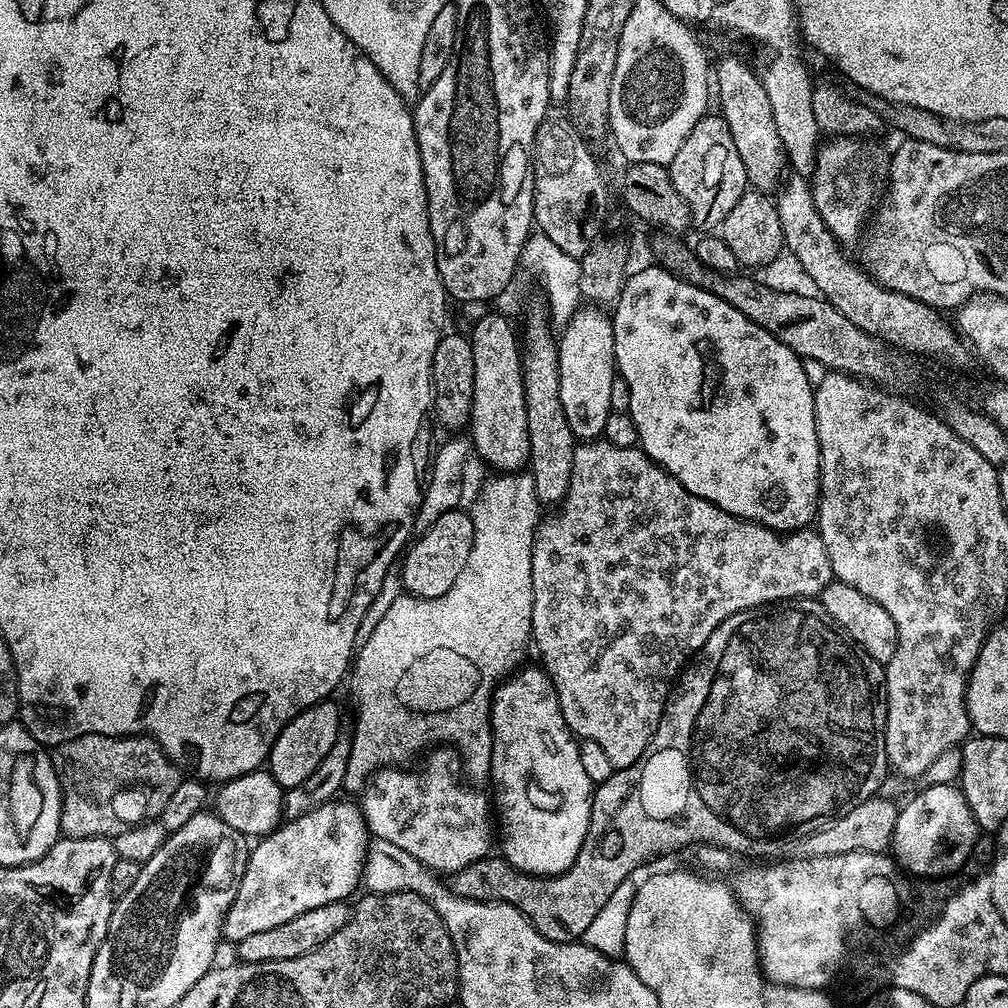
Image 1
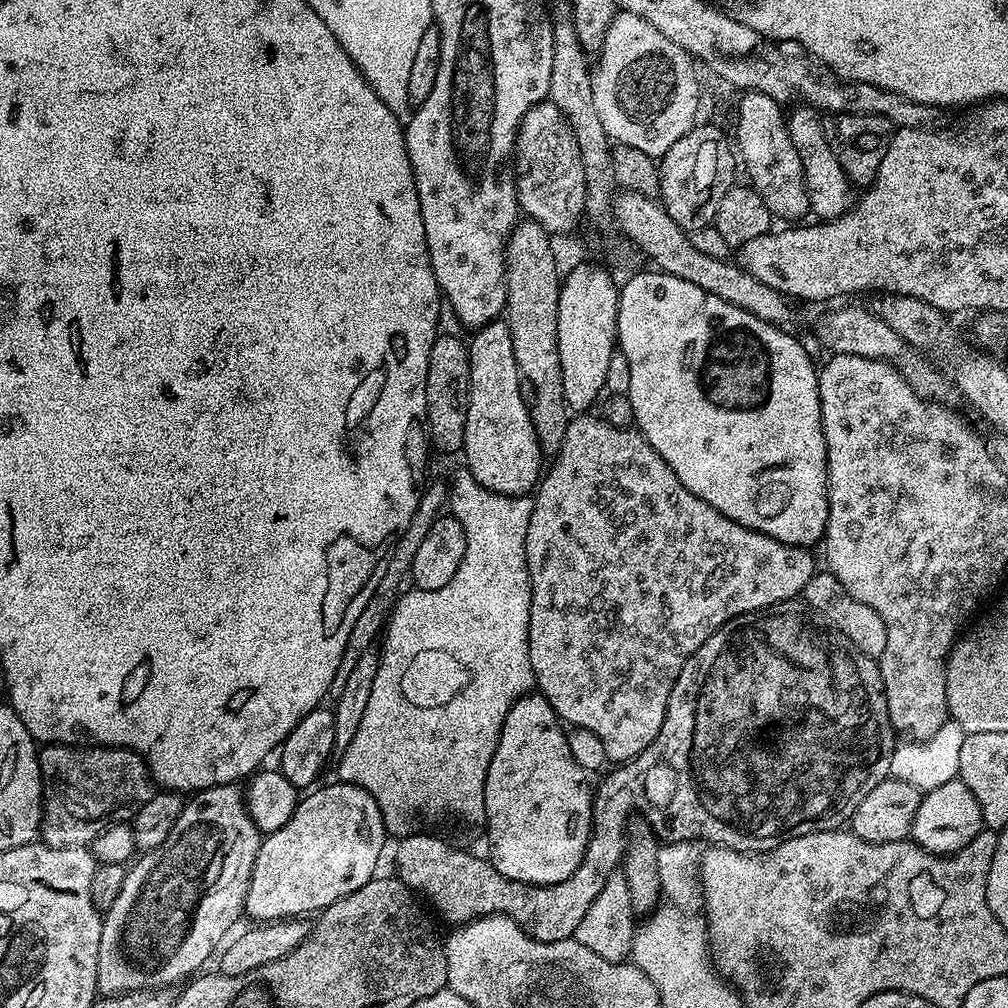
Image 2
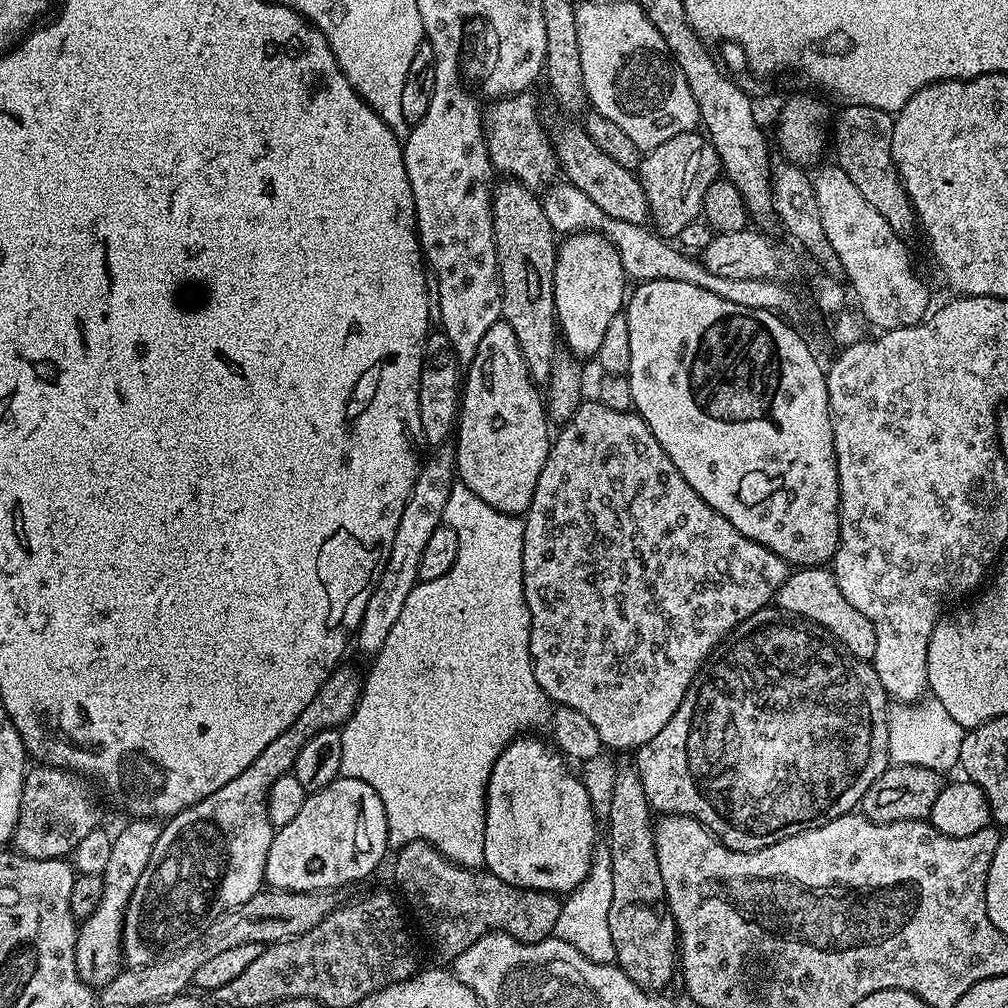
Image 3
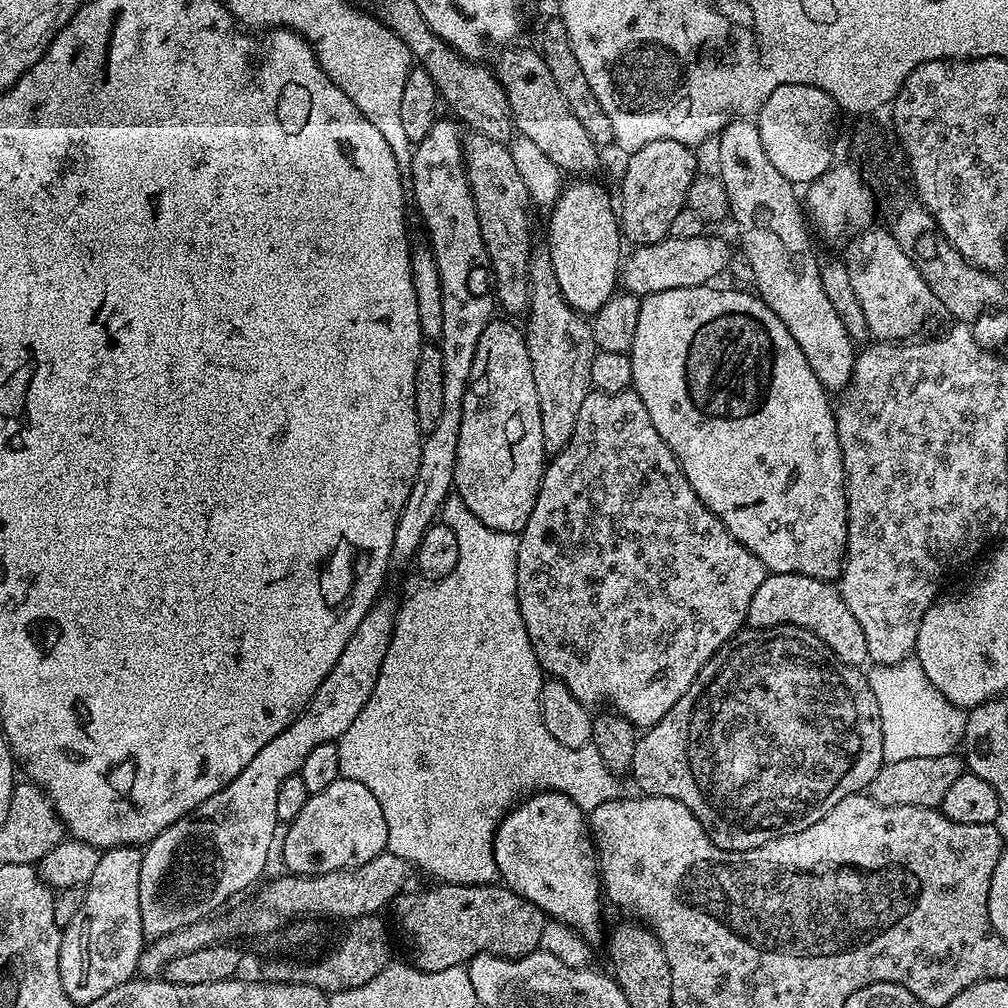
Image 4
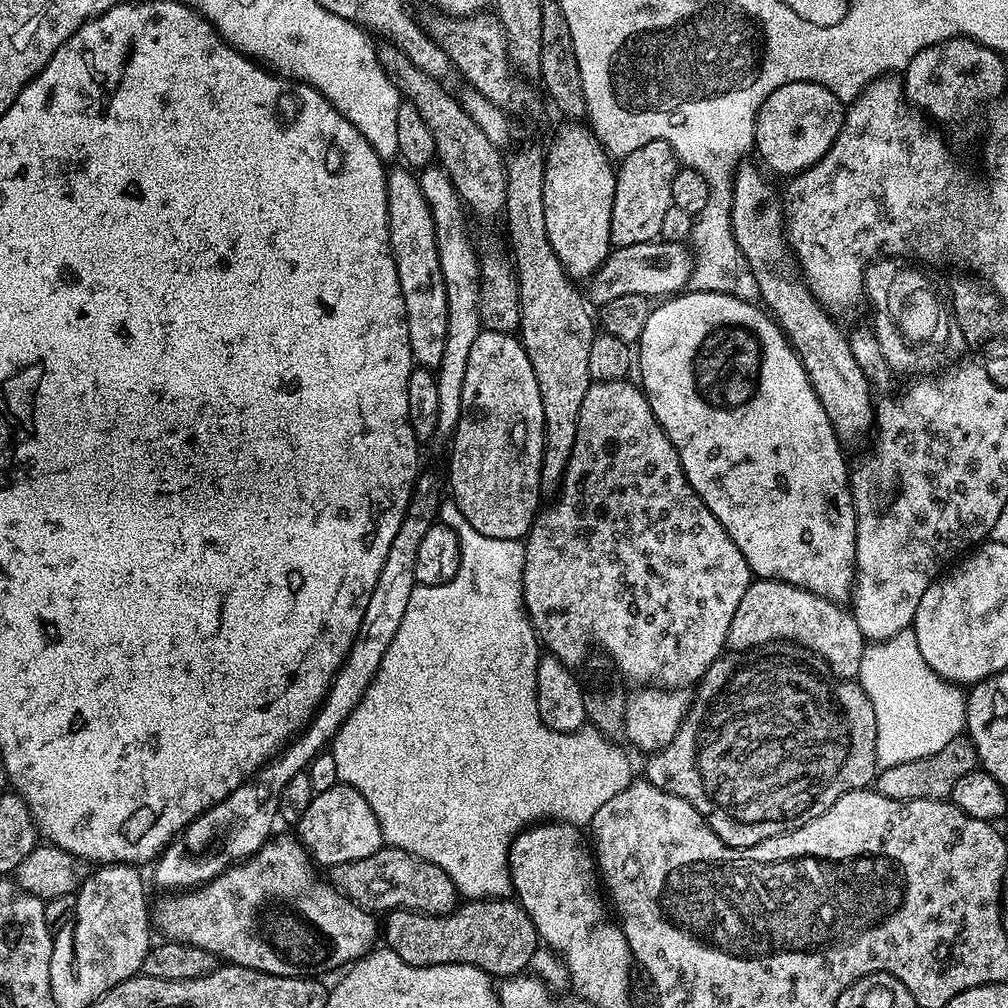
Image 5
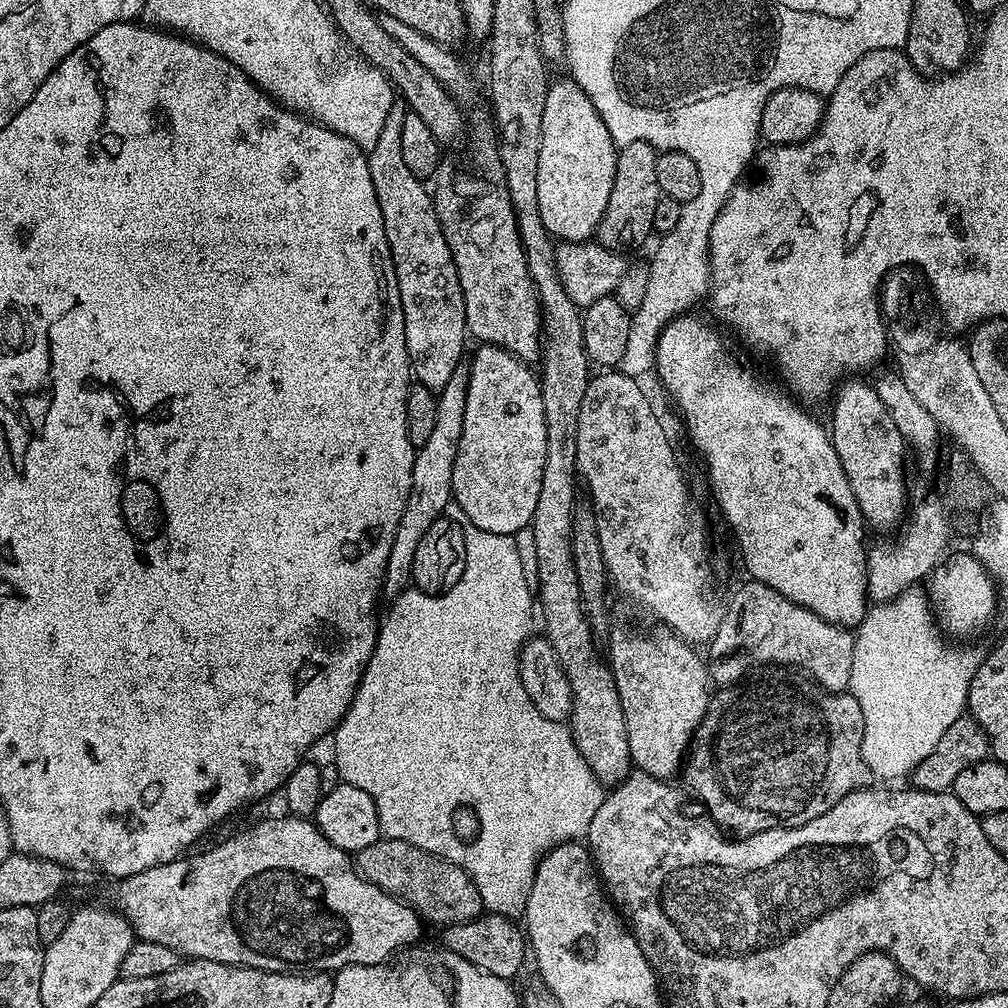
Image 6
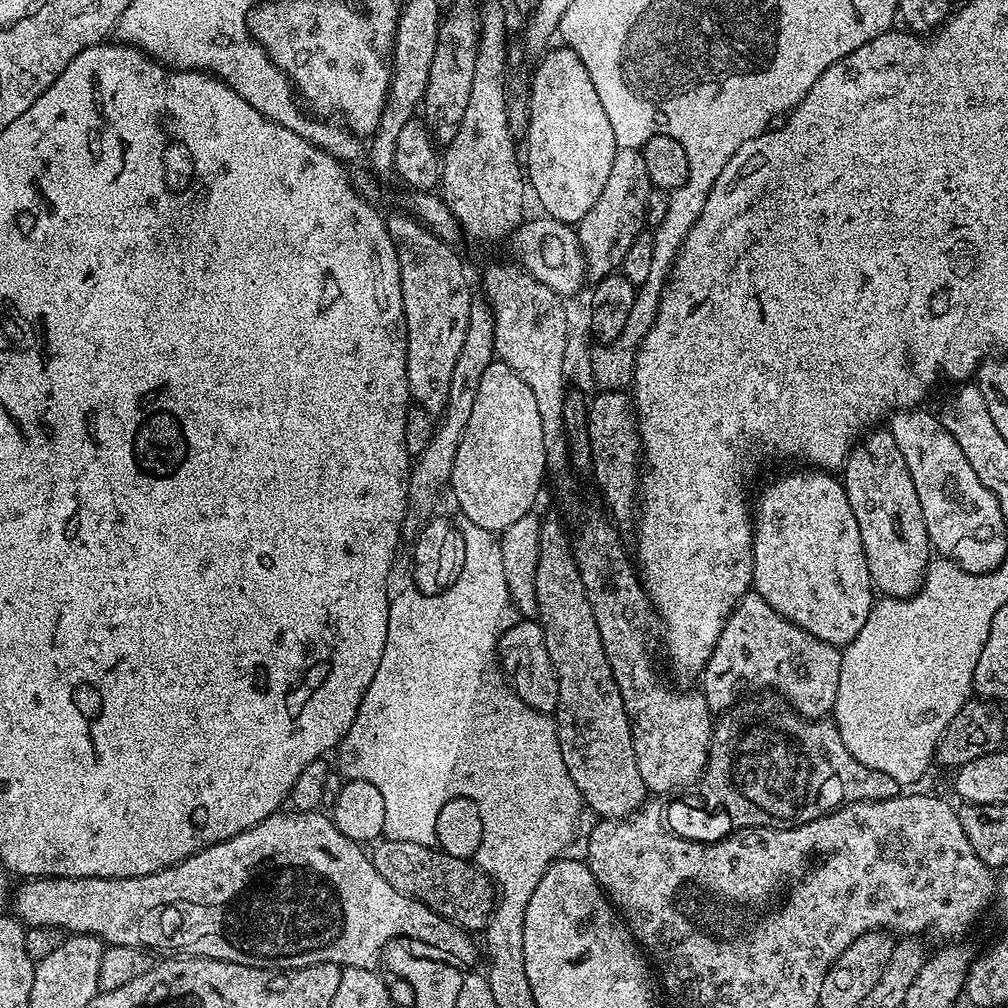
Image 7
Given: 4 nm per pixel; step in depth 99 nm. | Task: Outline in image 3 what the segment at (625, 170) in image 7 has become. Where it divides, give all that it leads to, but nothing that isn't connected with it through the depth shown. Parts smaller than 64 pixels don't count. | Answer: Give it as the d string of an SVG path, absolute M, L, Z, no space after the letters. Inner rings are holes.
M693 130L678 134L662 142L662 146L651 149L641 159L638 175L646 194L651 223L656 223L655 231L664 238L679 238L682 230L701 215L706 190L710 190L714 181L721 179L722 169L711 139Z

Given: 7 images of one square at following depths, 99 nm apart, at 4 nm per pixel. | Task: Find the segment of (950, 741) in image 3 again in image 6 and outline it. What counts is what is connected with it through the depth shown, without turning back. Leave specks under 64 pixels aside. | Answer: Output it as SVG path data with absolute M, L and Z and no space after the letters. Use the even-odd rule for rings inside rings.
M923 587L907 588L897 600L869 607L863 622L855 629L854 670L850 670L850 694L862 706L862 758L873 777L896 782L899 776L911 777L930 750L938 746L942 734L968 706L968 691L974 674L980 668L982 652L976 648L951 648L938 627Z

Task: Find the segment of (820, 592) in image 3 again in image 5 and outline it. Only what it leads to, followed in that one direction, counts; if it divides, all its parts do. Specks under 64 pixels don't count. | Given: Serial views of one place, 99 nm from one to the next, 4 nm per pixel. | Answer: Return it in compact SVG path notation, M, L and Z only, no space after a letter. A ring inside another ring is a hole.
M753 579L746 594L742 594L742 602L738 602L738 611L734 614L734 622L730 622L730 634L727 647L733 652L747 652L759 649L762 644L777 642L791 642L802 648L809 648L820 657L826 665L827 671L841 680L856 680L860 675L862 654L866 641L862 630L858 630L858 622L852 617L847 607L841 606L837 601L827 600L805 588L787 584L781 580Z

